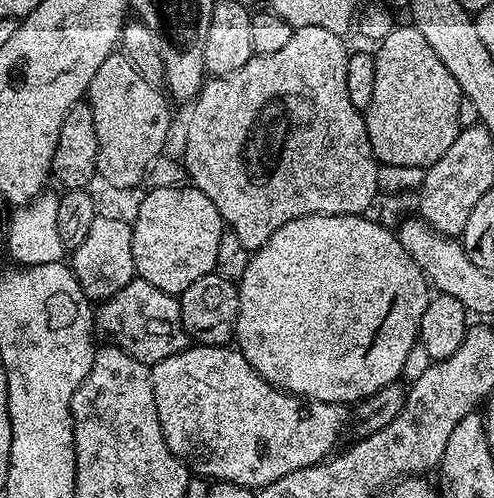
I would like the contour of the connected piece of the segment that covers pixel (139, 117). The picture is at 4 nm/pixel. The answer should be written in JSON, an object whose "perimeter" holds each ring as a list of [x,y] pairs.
{"perimeter":[[[114,51],[100,62],[100,70],[96,70],[96,78],[90,83],[88,103],[92,118],[96,118],[97,173],[103,175],[109,184],[139,187],[154,160],[163,155],[165,148],[162,147],[170,136],[171,101],[158,91],[155,85],[140,78],[136,66],[132,66],[121,51]]]}

